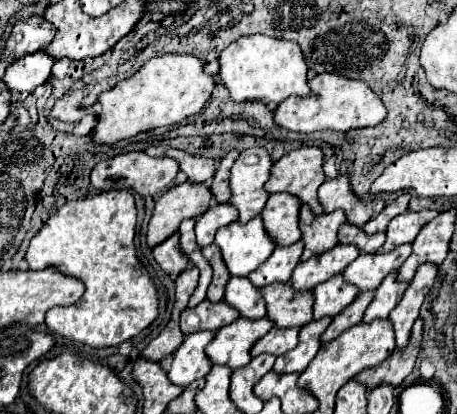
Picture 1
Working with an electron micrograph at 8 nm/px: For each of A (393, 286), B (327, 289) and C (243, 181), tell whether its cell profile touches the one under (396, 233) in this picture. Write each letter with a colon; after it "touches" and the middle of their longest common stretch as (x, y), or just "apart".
A: apart
B: apart
C: apart

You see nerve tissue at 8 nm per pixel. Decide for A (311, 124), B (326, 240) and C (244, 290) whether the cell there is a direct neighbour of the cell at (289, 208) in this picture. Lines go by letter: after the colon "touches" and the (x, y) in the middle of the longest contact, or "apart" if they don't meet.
A: apart
B: touches (298, 222)
C: apart

